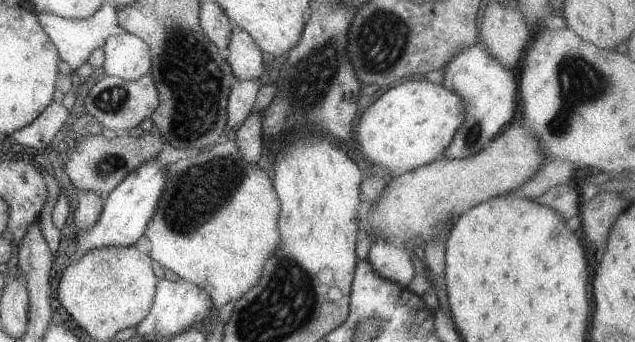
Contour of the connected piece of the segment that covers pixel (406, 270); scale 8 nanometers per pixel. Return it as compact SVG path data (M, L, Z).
M376 240L366 258L374 272L398 286L407 287L415 275L410 253L402 245Z

